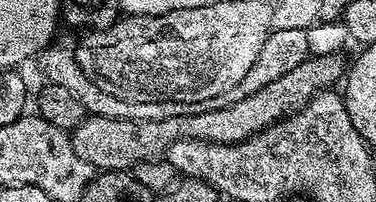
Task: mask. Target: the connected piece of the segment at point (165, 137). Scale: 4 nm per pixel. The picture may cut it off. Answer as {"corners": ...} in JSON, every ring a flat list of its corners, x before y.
{"corners":[[321,53,318,57,316,55,306,57,303,63,299,63,299,67,291,67,291,71,287,71,287,75,275,79,275,83,267,83,267,87,259,87,259,91,255,91,255,95,251,95,247,99,239,99,239,103,231,103,231,107,223,107,215,111,205,109,201,113,187,111,178,117,161,115,151,121,107,119,106,117,89,115,86,116,83,123,79,123,77,129,72,130,75,155,79,155,79,159,83,159,83,163,91,163,94,170,97,171,129,171,134,165,160,158,171,147,171,143,175,143,179,139,199,139,200,141,210,141,216,145,238,145,240,141,254,137,259,131,271,127,276,121,281,121,285,117,299,112,316,93,320,93,322,90,332,90,336,86,333,84,337,80,338,84,346,76,346,73,347,61,344,61,339,54]]}

